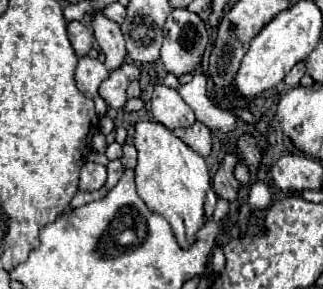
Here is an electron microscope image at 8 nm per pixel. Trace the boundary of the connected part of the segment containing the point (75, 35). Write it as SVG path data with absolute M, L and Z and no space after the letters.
M71 21L67 23L67 33L69 33L69 41L75 49L75 53L79 57L87 55L89 49L93 47L93 31L87 23L81 23L81 21Z

